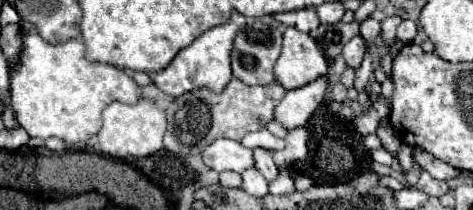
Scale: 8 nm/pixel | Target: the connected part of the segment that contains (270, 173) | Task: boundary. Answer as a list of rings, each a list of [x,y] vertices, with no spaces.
[[[254,149],[254,161],[256,161],[256,169],[268,179],[268,181],[274,181],[278,177],[278,167],[274,165],[274,159],[272,159],[272,153],[266,151],[266,149]]]

